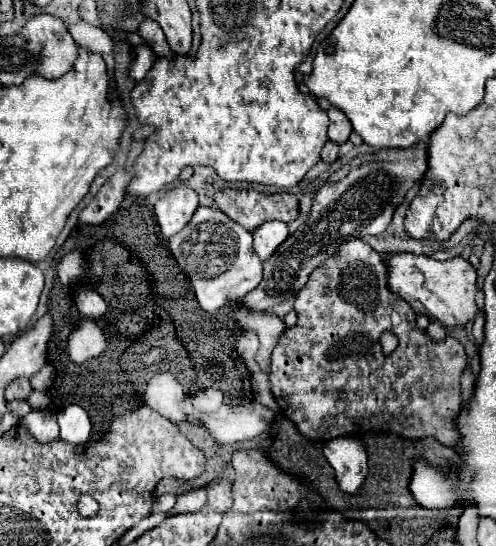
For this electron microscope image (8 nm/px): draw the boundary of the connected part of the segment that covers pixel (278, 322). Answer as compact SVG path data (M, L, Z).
M241 308L233 314L233 318L245 328L245 330L255 330L259 334L259 350L255 354L255 362L259 364L261 372L269 374L269 358L271 352L279 340L279 336L285 332L285 322L269 312L257 312L249 308Z

